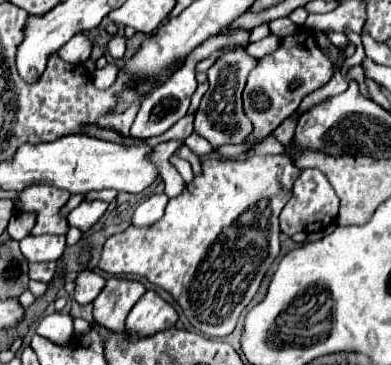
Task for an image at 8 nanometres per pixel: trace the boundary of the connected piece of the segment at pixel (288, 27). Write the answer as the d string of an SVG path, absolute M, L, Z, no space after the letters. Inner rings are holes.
M278 18L278 20L270 22L268 28L270 28L270 34L274 34L278 38L284 38L284 36L296 32L296 24L290 18Z

